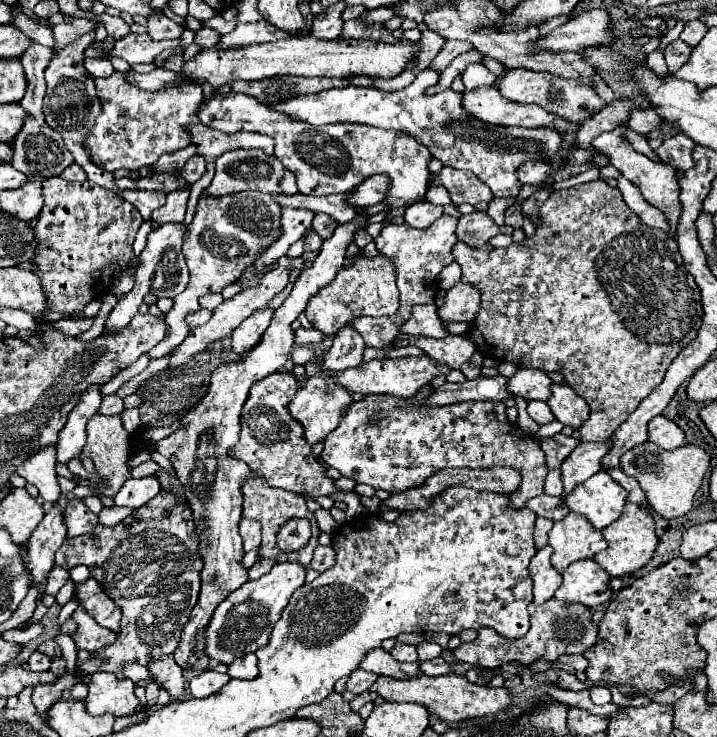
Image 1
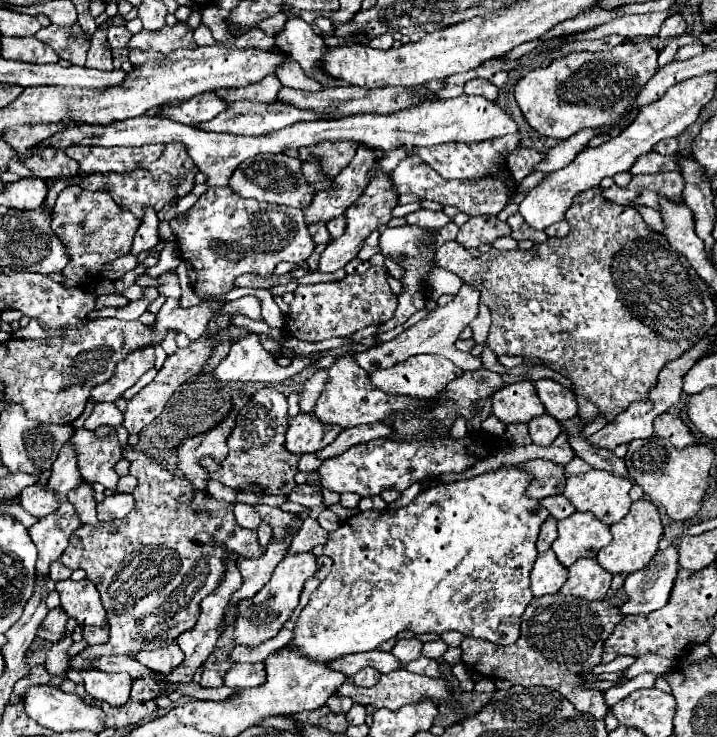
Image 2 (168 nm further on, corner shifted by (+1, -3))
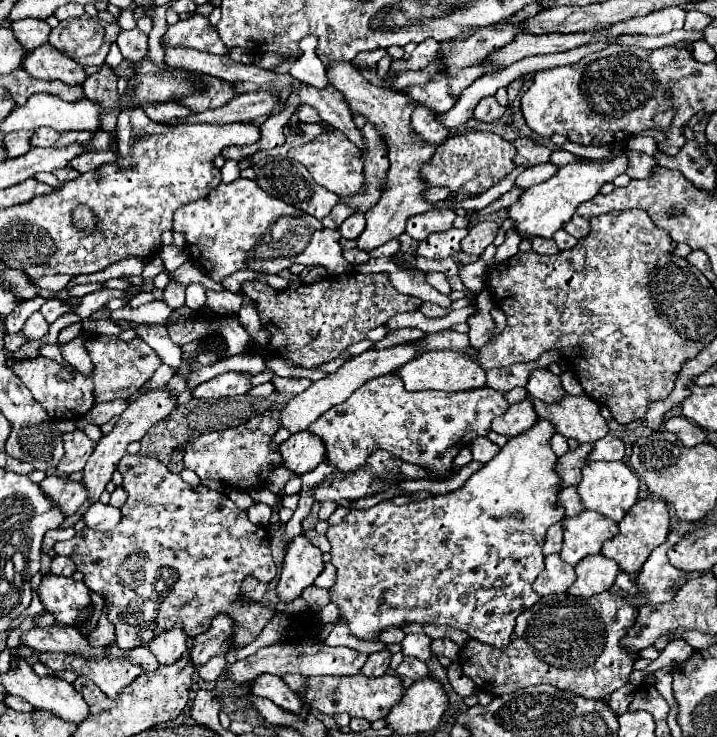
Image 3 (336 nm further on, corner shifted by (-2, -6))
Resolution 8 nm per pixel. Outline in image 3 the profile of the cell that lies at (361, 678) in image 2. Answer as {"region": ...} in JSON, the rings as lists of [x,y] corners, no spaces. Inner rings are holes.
{"region":[[[387,649],[383,651],[377,651],[377,653],[371,653],[361,669],[361,673],[365,673],[367,677],[375,679],[375,677],[381,677],[385,675],[385,671],[389,669],[389,663],[391,663],[391,653]]]}

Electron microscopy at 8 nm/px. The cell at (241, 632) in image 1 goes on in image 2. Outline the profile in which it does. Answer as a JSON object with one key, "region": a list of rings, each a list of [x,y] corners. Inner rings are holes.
{"region":[[[302,552],[302,554],[292,554],[286,556],[274,570],[270,582],[252,598],[238,602],[236,606],[236,614],[234,614],[234,642],[238,646],[246,646],[246,648],[254,648],[270,638],[274,638],[282,626],[290,620],[294,608],[298,606],[298,598],[302,592],[302,586],[308,578],[314,576],[318,564],[316,564],[316,556],[312,552]]]}

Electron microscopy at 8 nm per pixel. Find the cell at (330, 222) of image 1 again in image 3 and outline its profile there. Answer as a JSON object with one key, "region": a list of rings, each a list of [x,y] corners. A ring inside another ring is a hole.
{"region":[[[355,213],[339,225],[339,233],[343,239],[355,239],[363,233],[363,229],[365,229],[365,215],[363,213]]]}

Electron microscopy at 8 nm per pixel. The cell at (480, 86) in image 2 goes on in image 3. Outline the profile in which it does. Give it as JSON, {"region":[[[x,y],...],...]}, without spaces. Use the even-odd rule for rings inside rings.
{"region":[[[485,97],[479,101],[479,105],[475,107],[475,113],[473,117],[479,121],[479,123],[493,123],[497,119],[501,119],[505,115],[505,107],[501,107],[495,97]]]}

